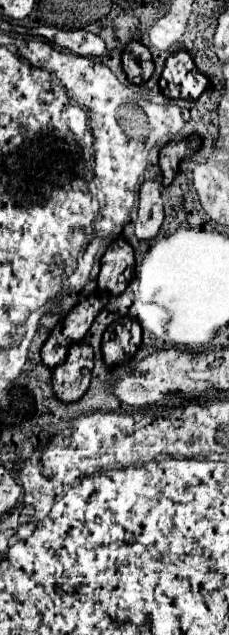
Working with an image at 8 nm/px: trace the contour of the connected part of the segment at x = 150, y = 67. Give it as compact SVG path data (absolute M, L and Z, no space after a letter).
M140 42L128 44L122 54L122 68L132 84L148 82L150 76L154 74L154 62L150 50Z

